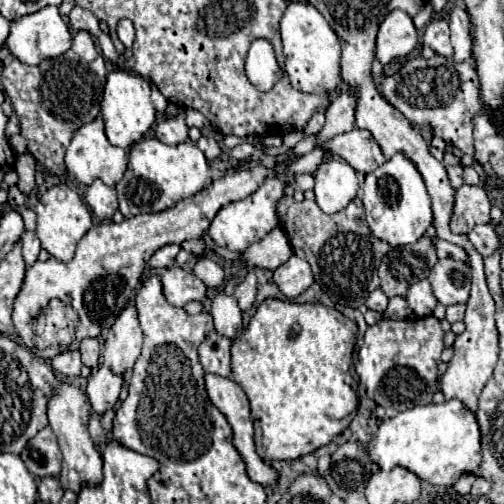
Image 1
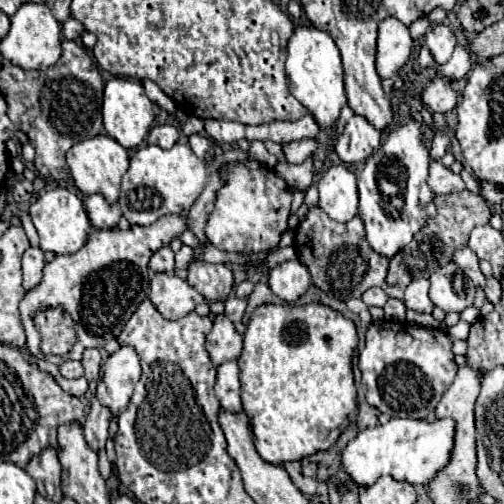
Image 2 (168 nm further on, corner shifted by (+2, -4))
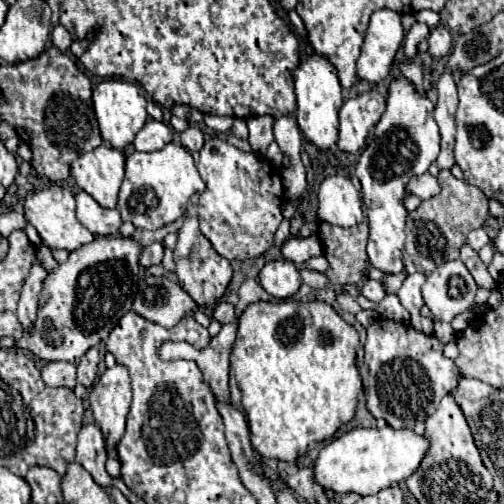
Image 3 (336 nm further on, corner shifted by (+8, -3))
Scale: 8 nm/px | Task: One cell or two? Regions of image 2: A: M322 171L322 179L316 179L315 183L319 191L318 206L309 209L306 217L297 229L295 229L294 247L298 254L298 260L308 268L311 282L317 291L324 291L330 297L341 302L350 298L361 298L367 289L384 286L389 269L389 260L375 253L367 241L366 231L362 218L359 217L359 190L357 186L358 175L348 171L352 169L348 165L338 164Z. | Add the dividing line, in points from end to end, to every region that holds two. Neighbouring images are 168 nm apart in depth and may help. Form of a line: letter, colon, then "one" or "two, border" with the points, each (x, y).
A: two, border (318, 206), (331, 218), (339, 222), (349, 220), (356, 214), (358, 215)

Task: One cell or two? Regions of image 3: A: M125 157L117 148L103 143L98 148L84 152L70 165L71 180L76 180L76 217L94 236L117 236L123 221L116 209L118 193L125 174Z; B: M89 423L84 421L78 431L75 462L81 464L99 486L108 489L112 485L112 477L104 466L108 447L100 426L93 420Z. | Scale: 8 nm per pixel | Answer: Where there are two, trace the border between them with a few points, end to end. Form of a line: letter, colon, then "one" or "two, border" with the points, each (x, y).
A: two, border (76, 190), (86, 191), (104, 207), (115, 209)
B: one

